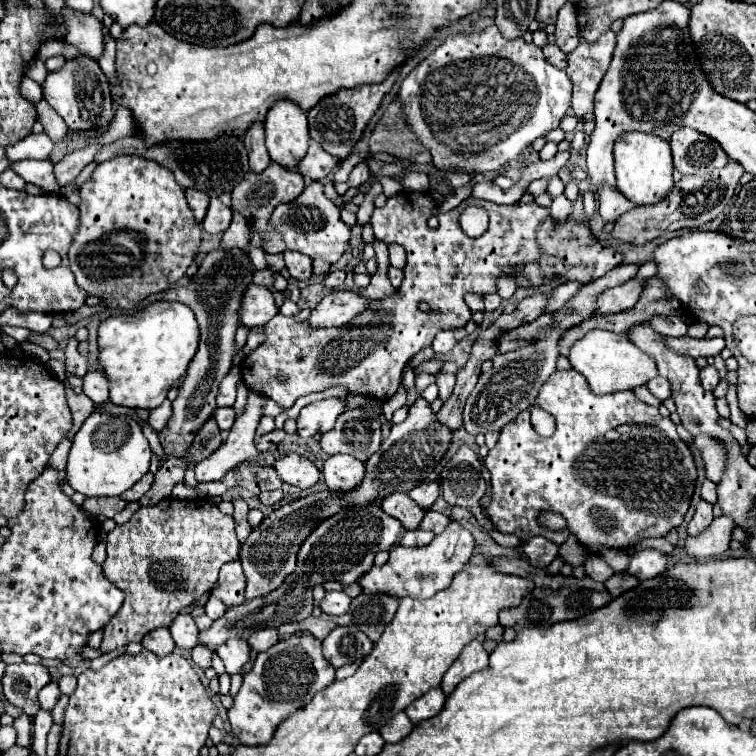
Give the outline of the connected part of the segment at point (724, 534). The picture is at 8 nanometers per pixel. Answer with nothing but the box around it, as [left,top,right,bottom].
[686,517,736,559]

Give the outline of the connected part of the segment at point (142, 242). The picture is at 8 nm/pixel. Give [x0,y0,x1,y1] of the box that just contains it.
[68,155,202,311]

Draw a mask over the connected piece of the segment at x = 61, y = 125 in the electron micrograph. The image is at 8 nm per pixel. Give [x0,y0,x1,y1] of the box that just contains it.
[35,98,68,143]

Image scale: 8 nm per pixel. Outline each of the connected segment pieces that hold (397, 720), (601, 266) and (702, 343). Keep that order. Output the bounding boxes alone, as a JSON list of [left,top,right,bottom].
[[380,713,414,743],[240,191,622,409],[666,337,726,357]]

